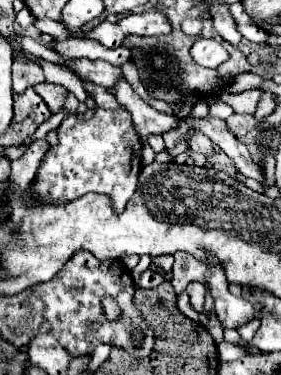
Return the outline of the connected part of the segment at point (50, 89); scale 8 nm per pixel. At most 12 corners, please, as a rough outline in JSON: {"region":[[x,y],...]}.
{"region":[[43,82],[33,90],[51,112],[59,112],[67,98],[61,84]]}

